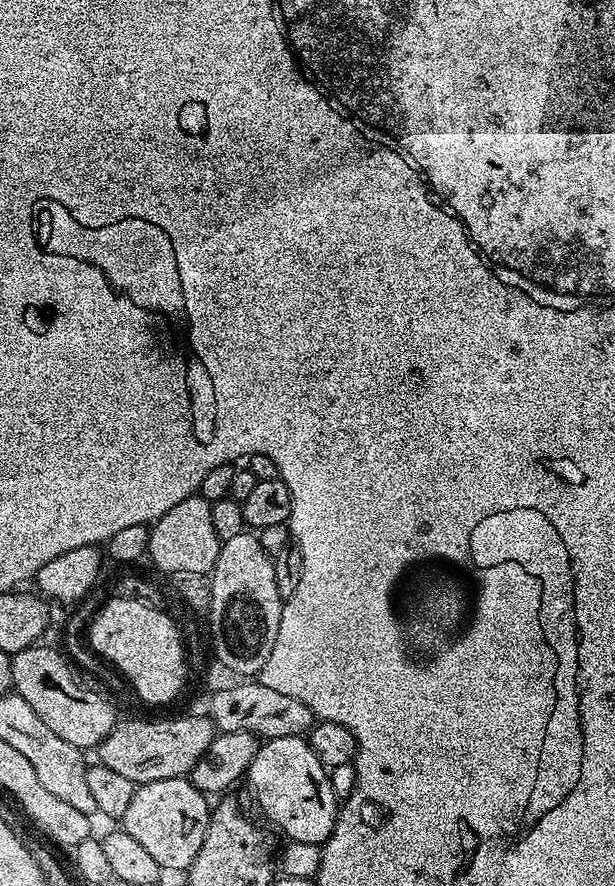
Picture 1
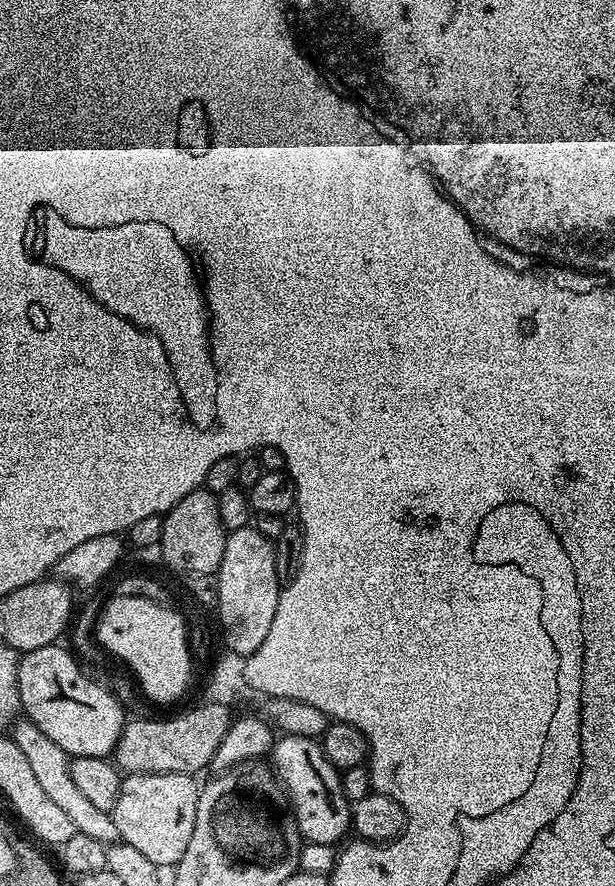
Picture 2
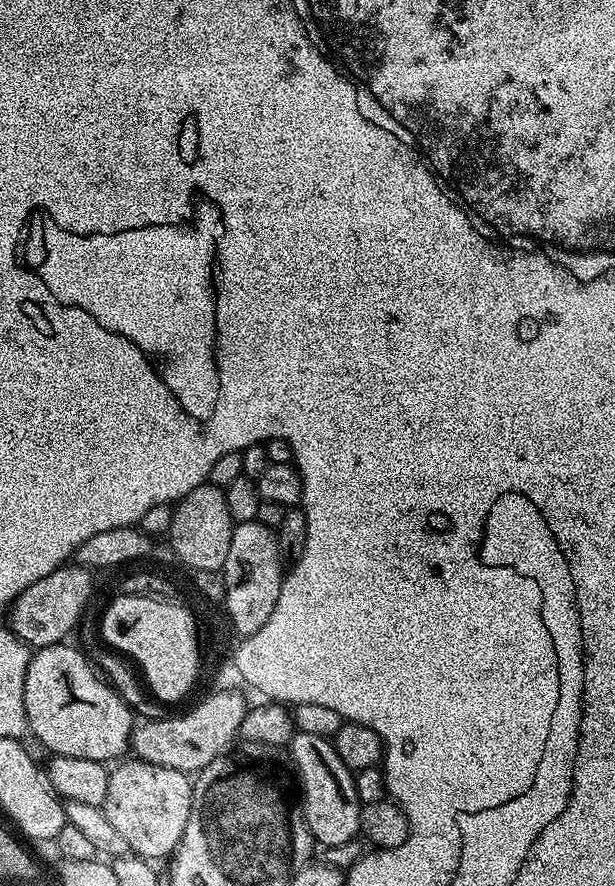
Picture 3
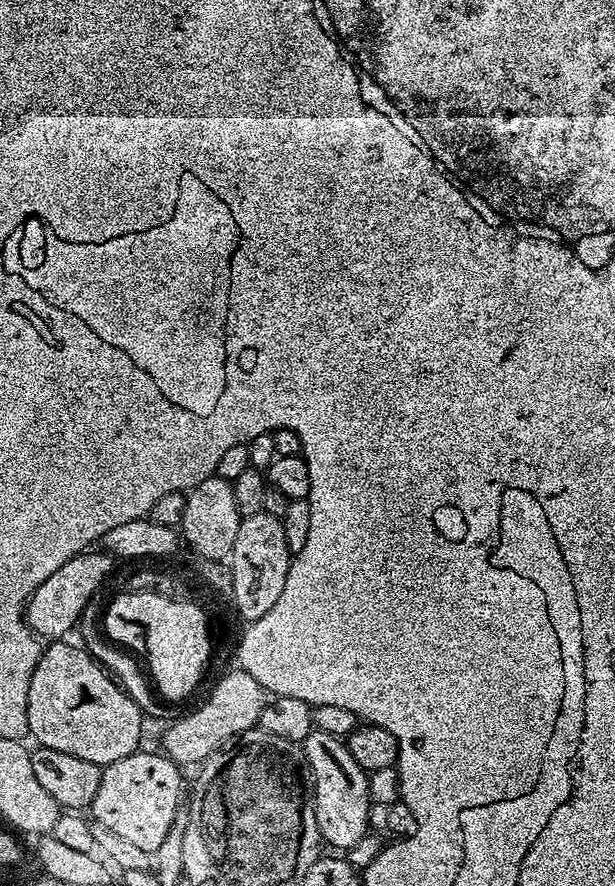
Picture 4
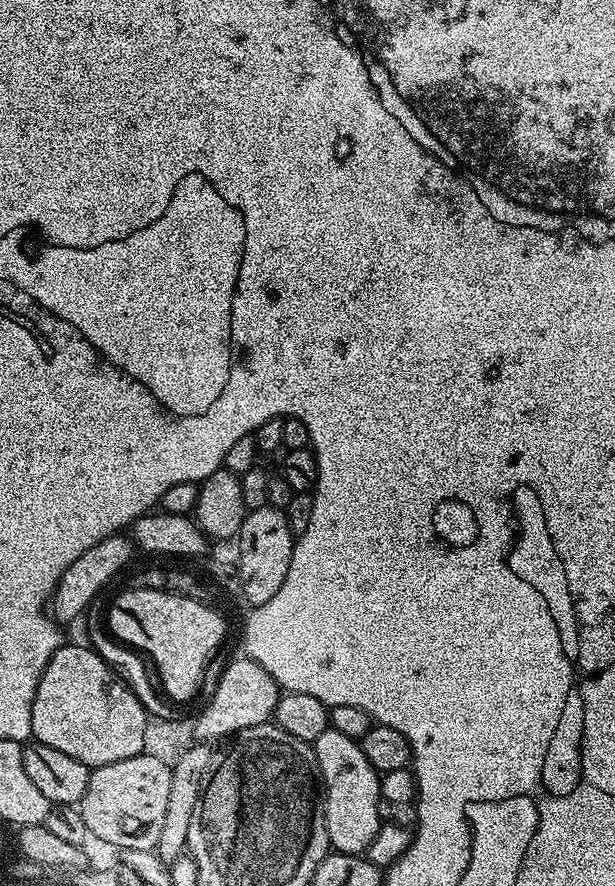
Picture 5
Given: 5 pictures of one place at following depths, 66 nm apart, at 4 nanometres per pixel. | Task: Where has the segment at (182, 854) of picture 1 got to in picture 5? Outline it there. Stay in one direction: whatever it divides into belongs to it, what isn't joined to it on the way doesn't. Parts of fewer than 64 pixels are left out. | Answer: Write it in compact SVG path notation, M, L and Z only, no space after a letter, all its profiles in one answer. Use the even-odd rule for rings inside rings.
M149 754L122 758L122 762L110 762L101 768L91 769L86 794L82 794L78 805L89 833L113 844L116 850L153 851L166 821L171 772L170 765Z

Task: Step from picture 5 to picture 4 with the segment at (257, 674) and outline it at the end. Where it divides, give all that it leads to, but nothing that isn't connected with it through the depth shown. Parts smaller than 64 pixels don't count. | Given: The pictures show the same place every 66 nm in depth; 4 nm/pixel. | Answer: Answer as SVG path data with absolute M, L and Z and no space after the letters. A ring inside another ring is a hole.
M243 670L228 672L212 688L208 701L201 708L193 710L189 716L181 720L169 723L164 729L162 737L163 755L170 757L175 764L187 766L187 764L199 765L201 762L215 757L216 752L228 739L239 737L241 732L248 732L257 727L260 722L260 715L266 703L264 687L250 674Z

